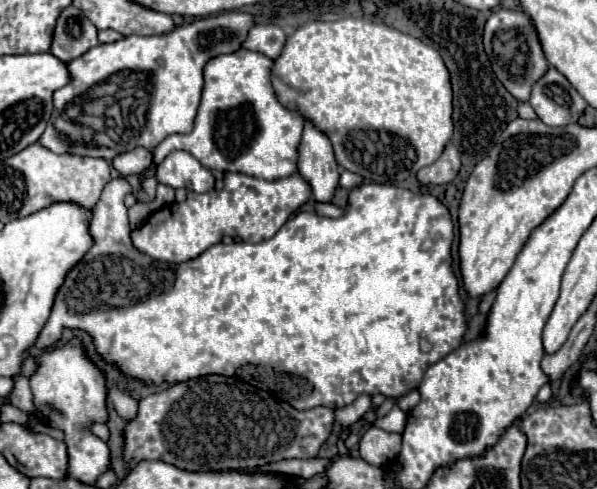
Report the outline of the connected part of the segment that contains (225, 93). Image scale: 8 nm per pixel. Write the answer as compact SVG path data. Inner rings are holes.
M238 50L234 54L220 54L218 58L210 58L204 68L204 90L200 108L194 120L194 130L190 134L174 134L158 144L154 150L154 162L160 164L170 152L184 150L190 152L202 166L210 170L222 172L240 172L264 180L278 180L296 174L298 164L298 142L302 138L304 118L296 112L286 110L278 100L270 84L272 60L264 54Z

